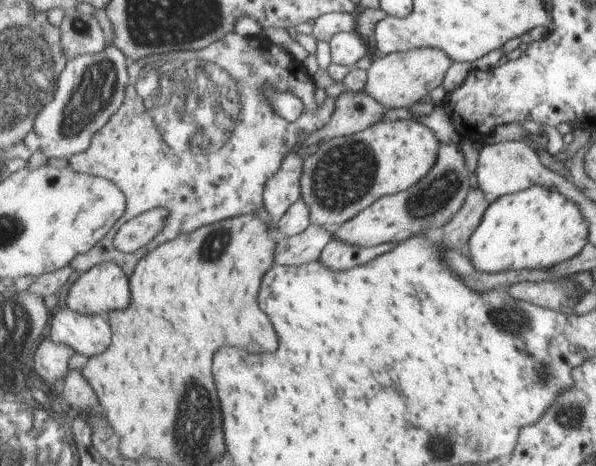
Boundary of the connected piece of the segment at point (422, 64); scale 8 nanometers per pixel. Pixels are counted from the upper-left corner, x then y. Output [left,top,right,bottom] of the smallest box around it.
[365,48,453,108]

